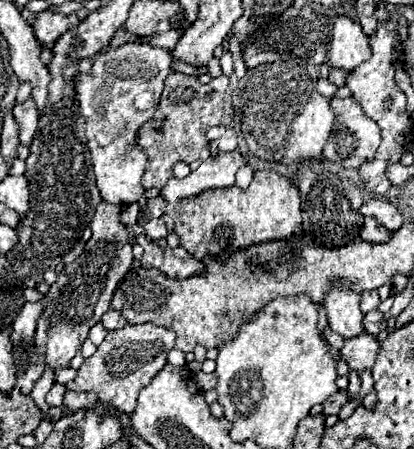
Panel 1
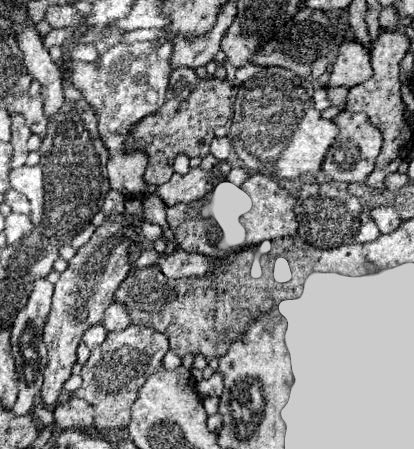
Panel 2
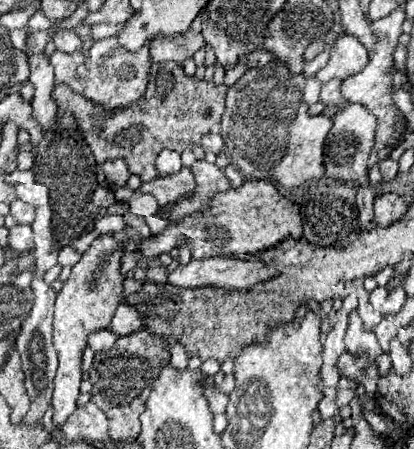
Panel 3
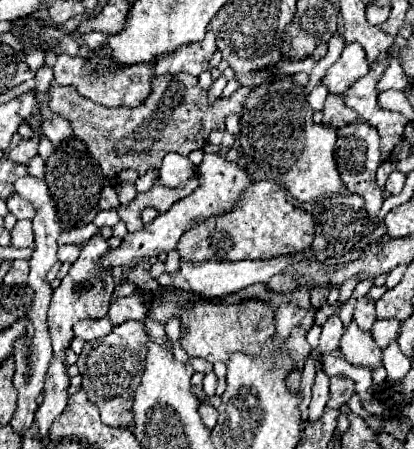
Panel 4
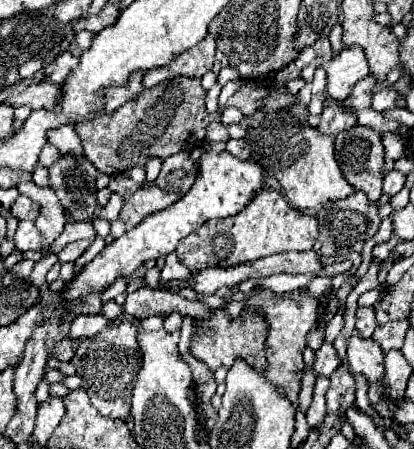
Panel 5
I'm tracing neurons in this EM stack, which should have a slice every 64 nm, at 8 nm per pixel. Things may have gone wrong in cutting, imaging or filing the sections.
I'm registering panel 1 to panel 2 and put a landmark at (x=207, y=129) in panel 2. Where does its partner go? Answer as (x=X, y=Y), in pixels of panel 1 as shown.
(x=206, y=131)

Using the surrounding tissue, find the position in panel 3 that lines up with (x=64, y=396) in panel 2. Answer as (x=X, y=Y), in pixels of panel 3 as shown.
(x=75, y=401)

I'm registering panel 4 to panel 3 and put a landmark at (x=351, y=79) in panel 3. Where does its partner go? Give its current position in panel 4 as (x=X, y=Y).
(x=354, y=85)

